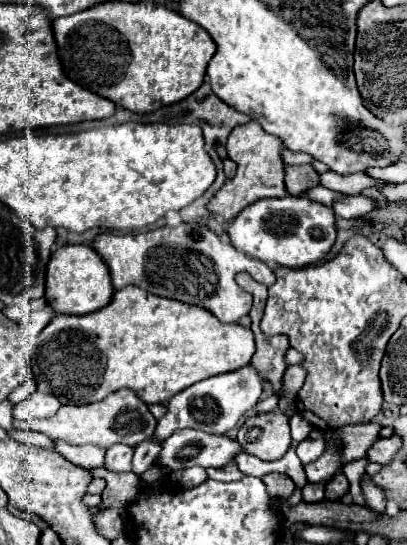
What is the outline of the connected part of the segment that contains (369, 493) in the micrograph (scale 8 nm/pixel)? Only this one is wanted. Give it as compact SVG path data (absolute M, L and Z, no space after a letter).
M363 477L361 487L363 487L363 493L365 493L365 499L367 499L369 509L373 509L373 511L377 511L377 513L383 513L383 509L385 509L385 491L379 489L379 487L371 481L371 477Z

